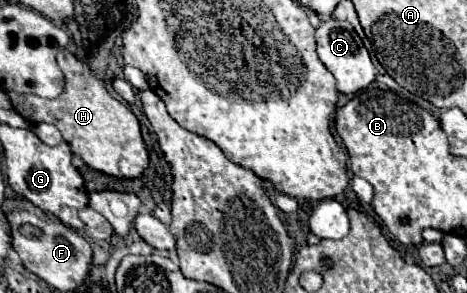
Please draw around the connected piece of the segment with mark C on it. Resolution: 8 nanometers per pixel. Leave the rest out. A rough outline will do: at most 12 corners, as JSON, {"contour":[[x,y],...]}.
{"contour":[[349,21],[317,27],[317,53],[349,95],[377,77]]}

